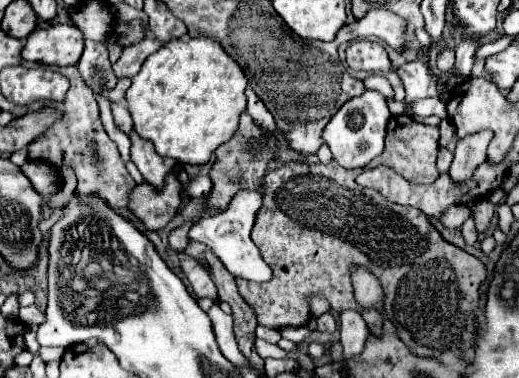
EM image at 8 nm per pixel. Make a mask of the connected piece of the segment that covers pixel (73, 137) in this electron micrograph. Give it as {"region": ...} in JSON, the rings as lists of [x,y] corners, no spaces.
{"region":[[[76,66],[60,68],[60,74],[64,74],[70,80],[70,90],[66,94],[66,100],[58,104],[62,108],[62,120],[56,122],[46,130],[46,134],[40,134],[32,146],[28,146],[28,156],[34,160],[46,160],[60,172],[60,164],[68,162],[74,166],[74,174],[78,178],[78,192],[82,194],[98,194],[100,198],[108,200],[108,204],[114,210],[122,208],[129,203],[129,193],[136,182],[128,174],[124,160],[116,148],[116,144],[108,138],[100,116],[98,116],[98,102],[92,94],[92,88],[84,82],[80,70]]]}

